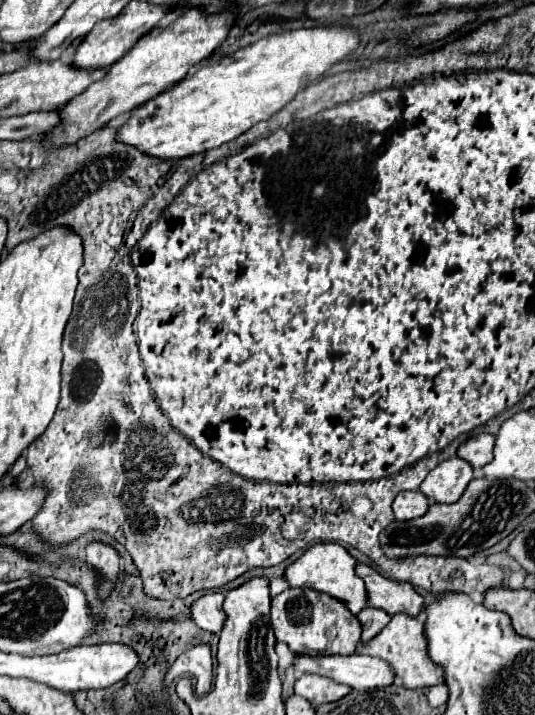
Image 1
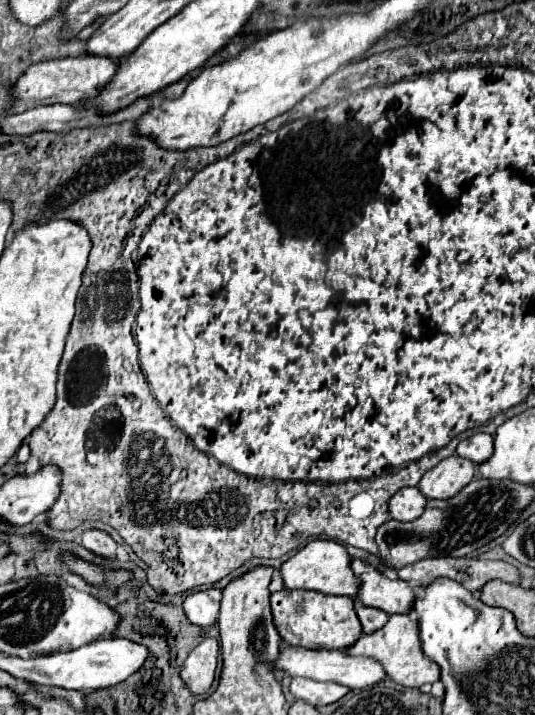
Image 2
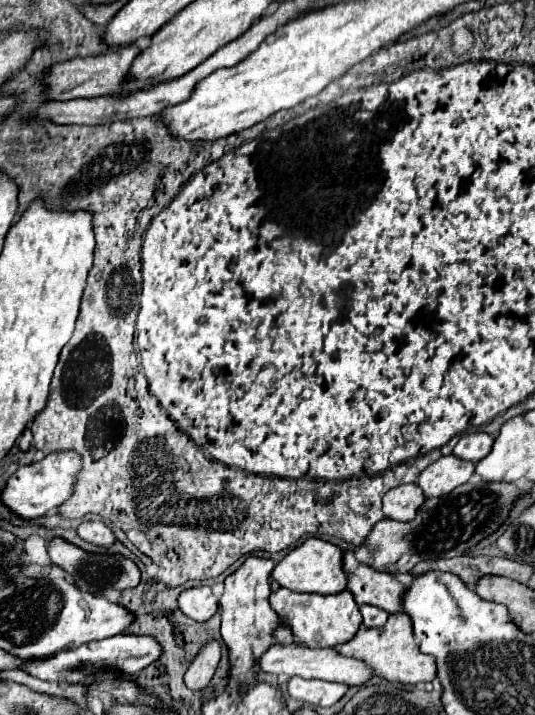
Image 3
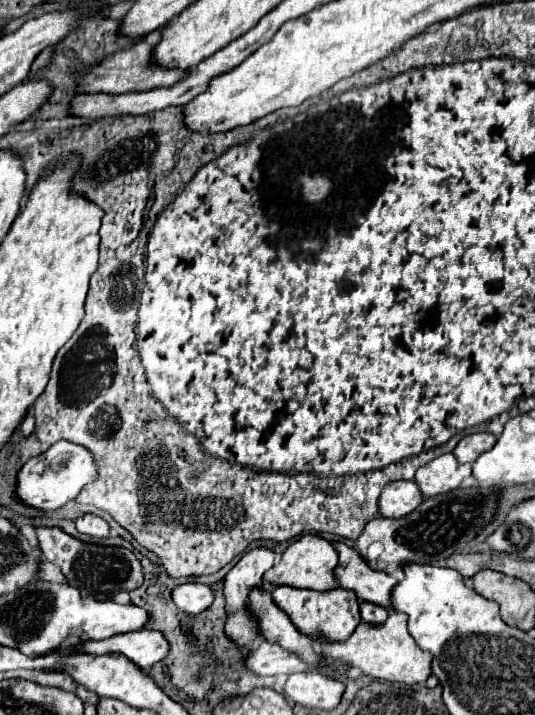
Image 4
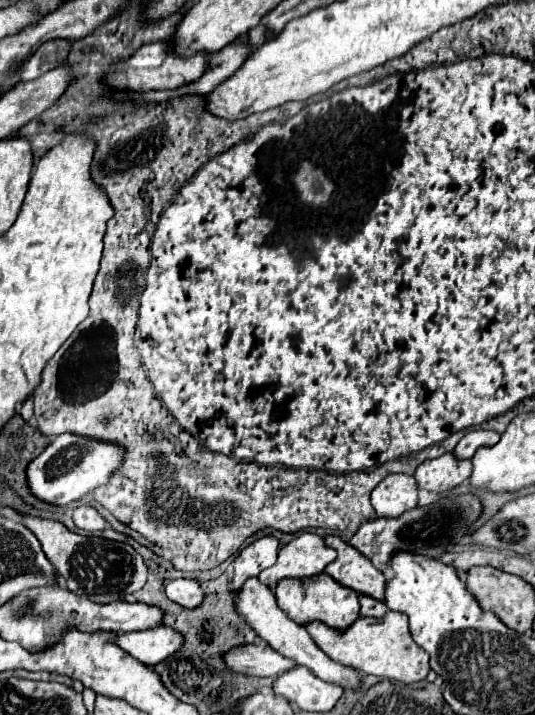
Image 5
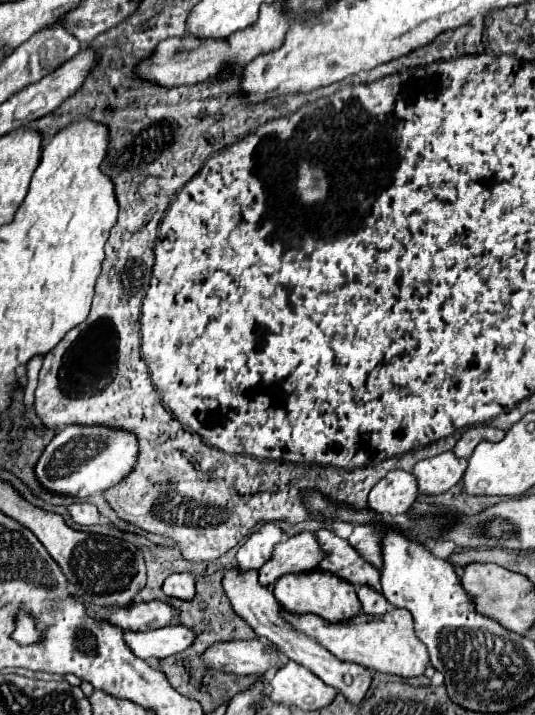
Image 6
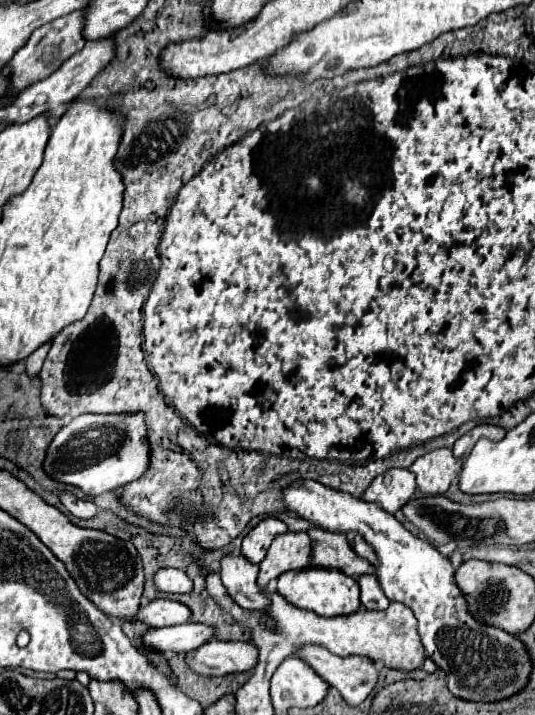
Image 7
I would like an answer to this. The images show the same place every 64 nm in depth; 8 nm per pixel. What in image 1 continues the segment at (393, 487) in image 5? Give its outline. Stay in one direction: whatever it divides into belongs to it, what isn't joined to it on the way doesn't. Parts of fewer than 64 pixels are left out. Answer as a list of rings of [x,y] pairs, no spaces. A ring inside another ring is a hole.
[[[408,490],[408,492],[400,492],[394,498],[392,510],[396,520],[412,520],[412,518],[420,518],[422,514],[426,514],[430,502],[428,498],[418,492],[418,490]]]

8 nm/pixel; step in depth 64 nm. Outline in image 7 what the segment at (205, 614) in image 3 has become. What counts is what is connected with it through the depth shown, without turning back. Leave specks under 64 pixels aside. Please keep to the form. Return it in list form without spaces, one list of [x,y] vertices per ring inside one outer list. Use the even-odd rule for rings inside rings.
[[[160,568],[154,574],[154,586],[158,592],[190,592],[192,580],[184,570],[178,568]]]

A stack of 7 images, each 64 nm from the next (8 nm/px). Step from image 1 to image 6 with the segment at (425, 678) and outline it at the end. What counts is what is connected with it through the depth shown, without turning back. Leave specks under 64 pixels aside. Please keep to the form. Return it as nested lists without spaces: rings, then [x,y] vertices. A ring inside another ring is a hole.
[[[280,608],[280,616],[292,626],[292,630],[306,634],[308,638],[314,638],[318,644],[322,644],[340,660],[358,662],[370,670],[398,674],[404,678],[420,676],[428,666],[428,652],[424,644],[416,640],[416,634],[412,632],[412,614],[406,608],[392,608],[382,616],[358,614],[352,616],[352,620],[342,622],[328,622],[324,618],[318,618],[316,614],[298,616],[284,608]]]

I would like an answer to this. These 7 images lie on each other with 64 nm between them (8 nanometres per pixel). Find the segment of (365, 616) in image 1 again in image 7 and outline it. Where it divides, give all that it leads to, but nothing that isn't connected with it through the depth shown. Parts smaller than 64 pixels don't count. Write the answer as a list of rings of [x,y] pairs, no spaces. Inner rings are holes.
[[[374,574],[358,576],[358,584],[360,584],[360,600],[368,610],[386,610],[388,608],[390,600],[384,596],[384,592],[380,592],[380,586],[376,584]]]

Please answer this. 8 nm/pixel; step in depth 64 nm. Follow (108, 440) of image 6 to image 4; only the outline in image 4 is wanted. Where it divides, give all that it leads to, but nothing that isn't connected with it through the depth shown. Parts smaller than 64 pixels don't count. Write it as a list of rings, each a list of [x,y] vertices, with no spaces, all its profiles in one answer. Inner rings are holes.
[[[58,440],[46,452],[42,452],[36,458],[30,458],[22,466],[22,470],[18,472],[16,494],[28,506],[34,506],[40,510],[56,510],[76,500],[84,484],[90,484],[92,480],[96,480],[96,472],[98,472],[96,458],[92,458],[92,454],[84,446],[72,444],[70,440]]]

